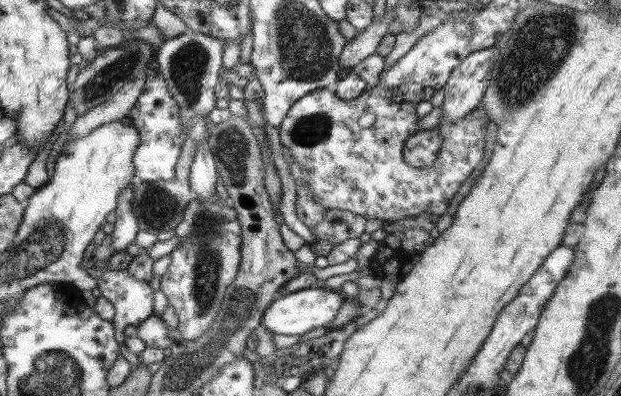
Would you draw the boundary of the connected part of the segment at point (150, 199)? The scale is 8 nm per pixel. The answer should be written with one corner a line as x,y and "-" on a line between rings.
177,172
169,181
143,182
138,181
134,187
132,212
139,220
140,230
152,232
160,237
169,236
175,227
183,221
185,208
197,198
197,194
189,185
189,172

